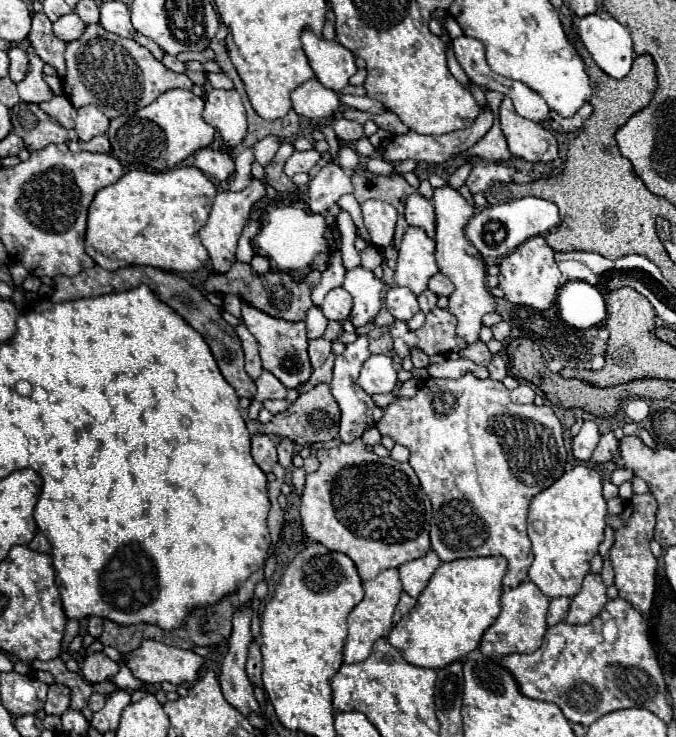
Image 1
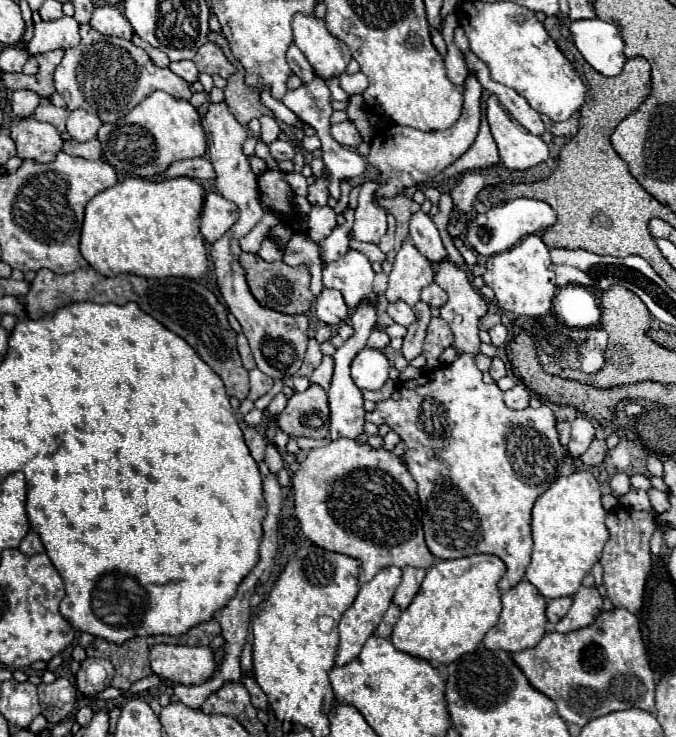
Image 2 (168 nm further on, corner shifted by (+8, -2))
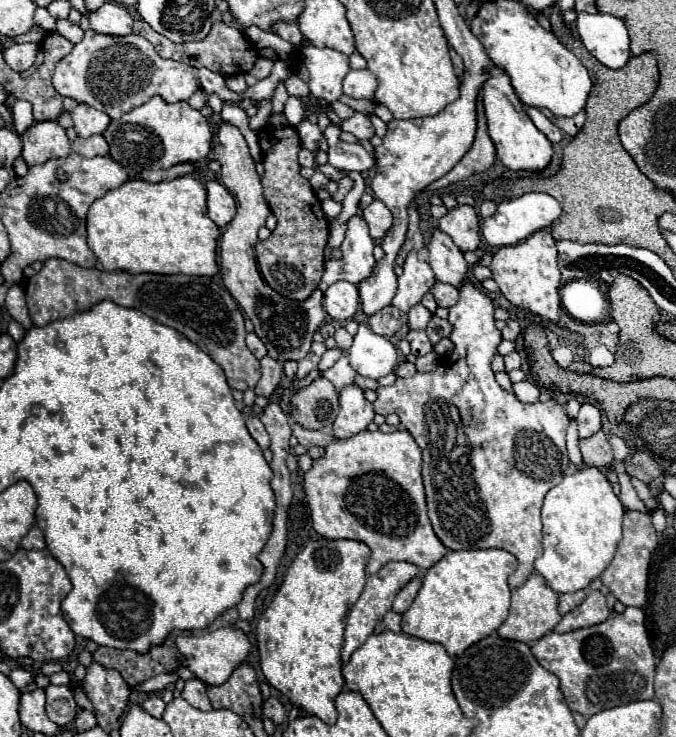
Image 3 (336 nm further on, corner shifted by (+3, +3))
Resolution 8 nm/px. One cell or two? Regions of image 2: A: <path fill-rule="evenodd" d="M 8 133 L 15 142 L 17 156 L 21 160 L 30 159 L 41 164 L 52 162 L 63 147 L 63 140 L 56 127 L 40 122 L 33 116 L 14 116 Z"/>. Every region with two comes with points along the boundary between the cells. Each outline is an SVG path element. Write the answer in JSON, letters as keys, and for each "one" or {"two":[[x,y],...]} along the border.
{"A":"one"}

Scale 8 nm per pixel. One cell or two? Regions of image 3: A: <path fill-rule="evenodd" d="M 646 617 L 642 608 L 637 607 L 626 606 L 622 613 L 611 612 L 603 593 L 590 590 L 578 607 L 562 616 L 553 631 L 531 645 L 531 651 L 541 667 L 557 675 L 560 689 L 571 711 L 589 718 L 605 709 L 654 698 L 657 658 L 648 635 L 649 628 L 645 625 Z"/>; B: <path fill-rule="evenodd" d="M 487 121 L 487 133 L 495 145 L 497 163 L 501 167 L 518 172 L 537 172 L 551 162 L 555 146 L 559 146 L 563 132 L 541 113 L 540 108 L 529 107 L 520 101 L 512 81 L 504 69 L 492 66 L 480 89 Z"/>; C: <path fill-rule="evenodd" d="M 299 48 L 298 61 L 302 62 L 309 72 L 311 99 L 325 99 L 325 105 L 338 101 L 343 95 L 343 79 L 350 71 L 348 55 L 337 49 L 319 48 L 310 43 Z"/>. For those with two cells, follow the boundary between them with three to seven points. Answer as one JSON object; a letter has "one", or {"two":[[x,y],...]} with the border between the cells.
{"A":{"two":[[611,612],[604,620],[591,626],[584,626],[562,633],[553,631]]},"B":{"two":[[526,106],[526,114],[530,120],[555,145]]},"C":"one"}

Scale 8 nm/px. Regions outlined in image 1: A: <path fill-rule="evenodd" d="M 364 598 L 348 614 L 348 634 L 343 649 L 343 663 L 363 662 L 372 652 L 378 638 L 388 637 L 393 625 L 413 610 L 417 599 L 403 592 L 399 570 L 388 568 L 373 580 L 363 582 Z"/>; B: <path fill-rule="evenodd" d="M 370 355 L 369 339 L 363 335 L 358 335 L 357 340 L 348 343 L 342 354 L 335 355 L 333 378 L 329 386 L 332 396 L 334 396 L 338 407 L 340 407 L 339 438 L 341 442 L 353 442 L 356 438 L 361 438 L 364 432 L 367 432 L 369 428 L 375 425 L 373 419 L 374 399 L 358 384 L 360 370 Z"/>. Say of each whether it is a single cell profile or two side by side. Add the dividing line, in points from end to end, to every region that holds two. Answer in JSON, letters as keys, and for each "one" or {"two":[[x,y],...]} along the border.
{"A":{"two":[[403,592],[399,596],[391,617],[393,624]]},"B":"one"}

